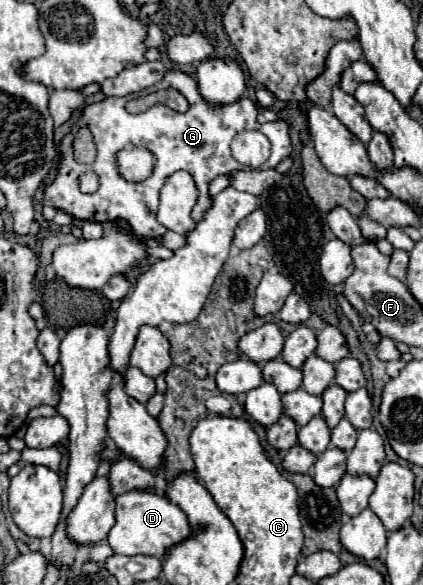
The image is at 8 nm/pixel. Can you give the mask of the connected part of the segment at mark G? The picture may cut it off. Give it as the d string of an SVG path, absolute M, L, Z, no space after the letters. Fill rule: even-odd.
M178 68L168 70L166 76L148 90L156 92L156 90L164 90L164 88L176 88L180 94L184 94L184 98L190 104L190 110L186 114L178 114L164 104L158 104L158 106L148 108L146 112L130 114L130 112L126 112L126 102L132 100L132 96L106 98L104 102L88 104L82 112L82 118L72 126L72 130L60 142L58 176L50 186L46 186L42 204L64 210L66 214L70 214L78 220L94 220L94 222L126 220L136 236L150 240L150 238L164 236L168 232L168 228L164 228L156 220L158 194L160 194L160 188L162 188L168 174L172 174L176 170L186 170L186 172L192 174L192 178L196 180L196 186L200 190L200 198L198 198L198 202L192 210L192 218L196 222L200 222L204 218L204 214L212 208L212 196L208 194L210 182L220 174L230 174L234 170L244 170L244 166L236 164L232 160L232 154L230 154L230 140L236 132L258 130L270 140L272 154L270 154L270 160L266 164L262 164L264 170L266 168L276 168L282 162L282 158L286 158L292 152L292 140L290 140L288 124L284 120L260 124L258 122L258 104L254 100L240 98L232 104L210 106L200 96L194 76L190 76L190 74L186 74ZM84 126L88 126L88 130L92 132L92 138L94 138L94 144L96 144L96 150L98 150L96 160L92 164L78 164L74 160L72 142L74 142L74 136L78 134L78 130L84 128ZM130 144L148 148L156 156L152 176L144 182L138 182L138 184L126 182L122 176L118 176L118 170L116 170L116 152L130 146ZM88 170L98 174L100 188L94 194L80 194L78 176L88 172Z

